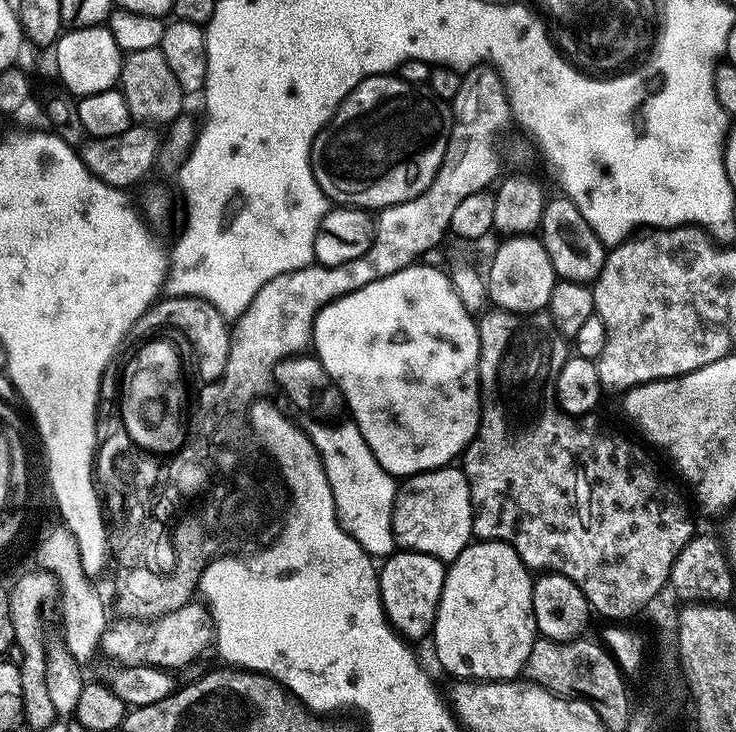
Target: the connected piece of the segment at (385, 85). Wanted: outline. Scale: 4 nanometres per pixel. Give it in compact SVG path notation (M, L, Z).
M396 74L368 76L338 106L327 126L314 138L312 173L329 201L340 206L383 210L418 198L418 194L434 182L451 133L452 118L445 101L436 99L423 87L408 84Z

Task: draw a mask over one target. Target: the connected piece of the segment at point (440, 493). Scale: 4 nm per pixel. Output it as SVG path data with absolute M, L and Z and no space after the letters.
M445 466L407 477L396 489L396 505L392 511L392 535L395 543L401 549L430 554L445 562L456 560L458 554L462 554L464 547L473 543L474 540L472 535L472 495L463 471L456 466Z

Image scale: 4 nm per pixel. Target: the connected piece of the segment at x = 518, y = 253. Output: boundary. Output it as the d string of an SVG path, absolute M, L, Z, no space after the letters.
M532 234L510 236L500 242L492 256L492 265L486 268L489 301L505 312L545 311L558 277L554 266L550 266L550 254L546 254L544 244Z

